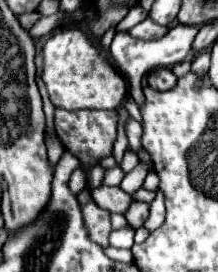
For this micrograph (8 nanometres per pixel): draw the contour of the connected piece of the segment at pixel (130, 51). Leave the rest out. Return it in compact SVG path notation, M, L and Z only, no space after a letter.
M177 24L169 30L167 36L159 38L159 40L151 40L151 42L145 42L145 40L135 40L133 36L129 36L127 32L115 32L115 38L109 46L109 52L111 52L111 58L115 62L115 66L129 78L129 86L131 86L131 98L135 100L135 104L141 108L143 106L143 96L141 96L141 78L149 72L149 70L155 70L155 68L161 68L161 66L175 66L183 60L189 58L191 54L191 46L193 46L193 40L199 32L199 26L183 26L183 24Z

